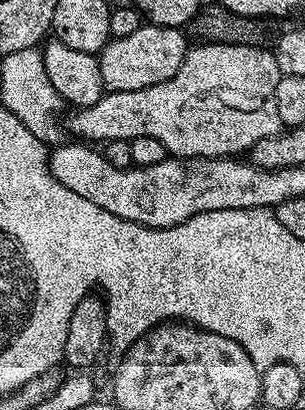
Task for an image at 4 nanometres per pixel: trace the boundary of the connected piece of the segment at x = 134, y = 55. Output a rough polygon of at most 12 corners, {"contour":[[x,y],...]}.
{"contour":[[142,23],[97,57],[110,93],[155,87],[183,67],[181,29]]}

